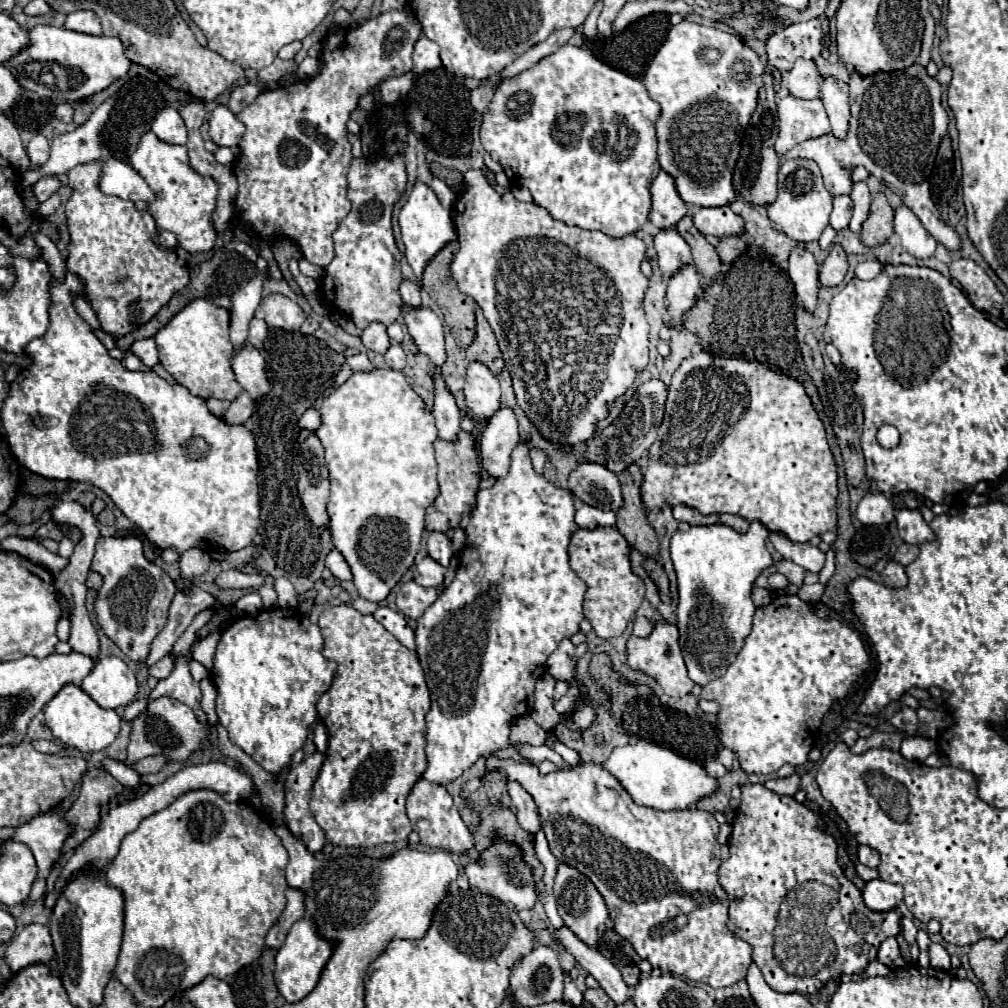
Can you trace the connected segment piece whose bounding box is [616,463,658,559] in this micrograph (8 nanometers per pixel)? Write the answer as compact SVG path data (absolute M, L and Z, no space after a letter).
M634 463L628 467L628 471L618 475L624 495L624 507L618 511L618 531L624 535L630 547L638 549L644 557L656 557L658 555L658 537L650 523L646 521L644 503L640 497L640 485L642 485L642 471Z

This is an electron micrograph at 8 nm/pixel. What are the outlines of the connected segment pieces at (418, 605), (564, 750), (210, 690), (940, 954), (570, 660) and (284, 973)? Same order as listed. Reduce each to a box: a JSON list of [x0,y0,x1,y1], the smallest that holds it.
[[396,581,442,619],[554,741,582,765],[200,677,216,723],[928,943,950,971],[546,639,578,683],[274,919,332,1003]]

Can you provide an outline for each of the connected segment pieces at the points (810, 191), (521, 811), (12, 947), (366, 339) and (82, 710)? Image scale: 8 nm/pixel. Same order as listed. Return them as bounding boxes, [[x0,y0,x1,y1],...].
[[766,159,832,243],[508,783,540,837],[6,925,54,973],[362,321,390,353],[44,685,122,751]]

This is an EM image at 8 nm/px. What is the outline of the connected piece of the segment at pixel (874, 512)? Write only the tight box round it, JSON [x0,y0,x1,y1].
[856,493,894,525]

